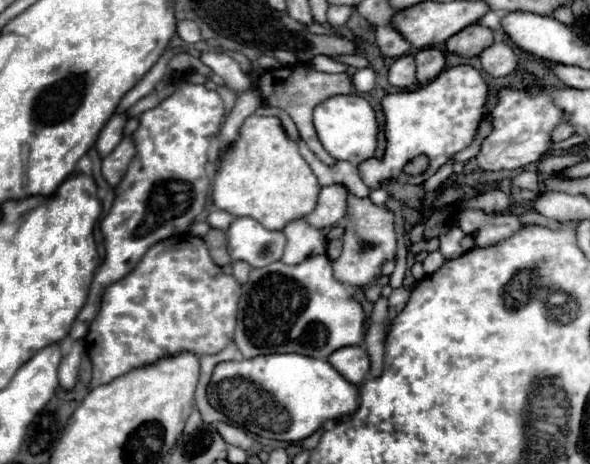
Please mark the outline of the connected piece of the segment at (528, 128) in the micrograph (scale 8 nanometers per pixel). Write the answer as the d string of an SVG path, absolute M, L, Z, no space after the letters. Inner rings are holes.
M503 90L497 106L489 114L493 118L493 132L485 138L477 162L481 170L517 170L541 160L549 152L549 134L561 124L561 110L547 94L527 96L523 90Z

